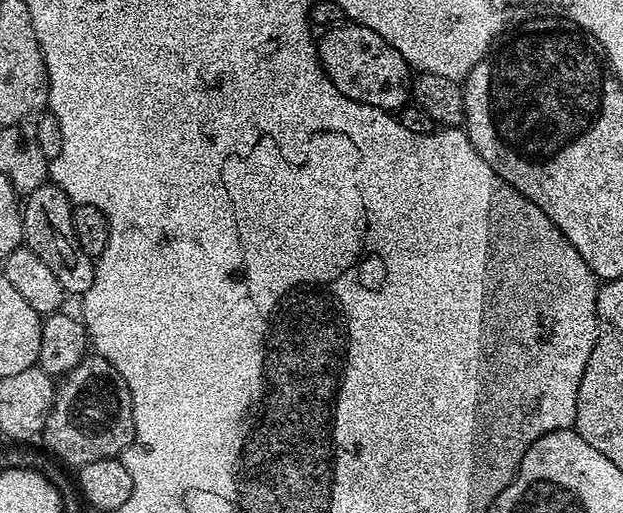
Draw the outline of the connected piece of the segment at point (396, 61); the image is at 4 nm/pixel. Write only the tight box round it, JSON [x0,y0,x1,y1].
[316,23,412,111]

